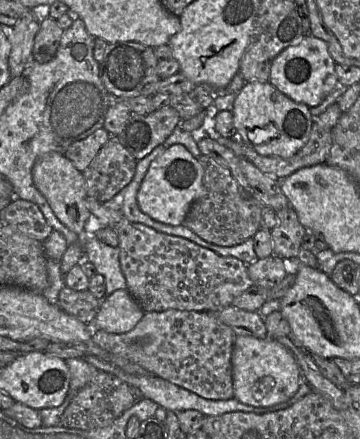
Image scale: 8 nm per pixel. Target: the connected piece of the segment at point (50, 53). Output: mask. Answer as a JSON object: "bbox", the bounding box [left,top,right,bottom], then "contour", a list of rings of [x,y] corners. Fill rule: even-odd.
{"bbox":[32,18,64,63],"contour":[[[45,18],[40,23],[40,28],[34,39],[34,46],[32,50],[33,61],[38,63],[47,63],[51,61],[59,49],[61,38],[63,35],[64,29],[62,29],[58,24],[56,19]]]}

